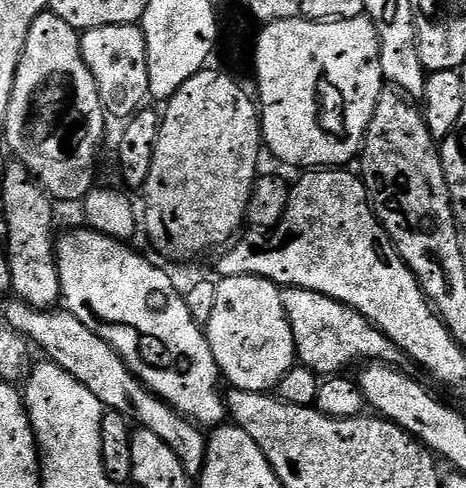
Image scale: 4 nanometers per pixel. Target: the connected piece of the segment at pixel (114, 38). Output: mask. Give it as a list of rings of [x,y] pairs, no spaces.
[[[108,24],[81,35],[84,64],[98,85],[102,106],[111,119],[129,120],[147,105],[149,92],[148,48],[141,25]]]

